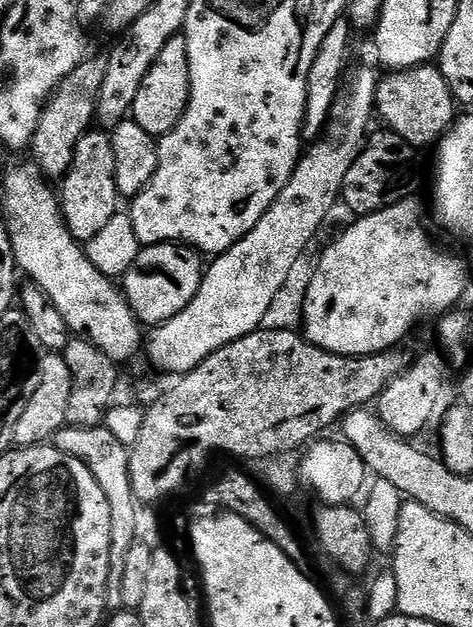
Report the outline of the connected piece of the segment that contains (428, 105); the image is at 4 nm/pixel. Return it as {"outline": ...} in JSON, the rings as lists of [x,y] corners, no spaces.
{"outline":[[[420,64],[402,72],[389,72],[377,82],[376,115],[386,129],[403,138],[414,150],[436,145],[453,126],[455,101],[440,67]]]}

